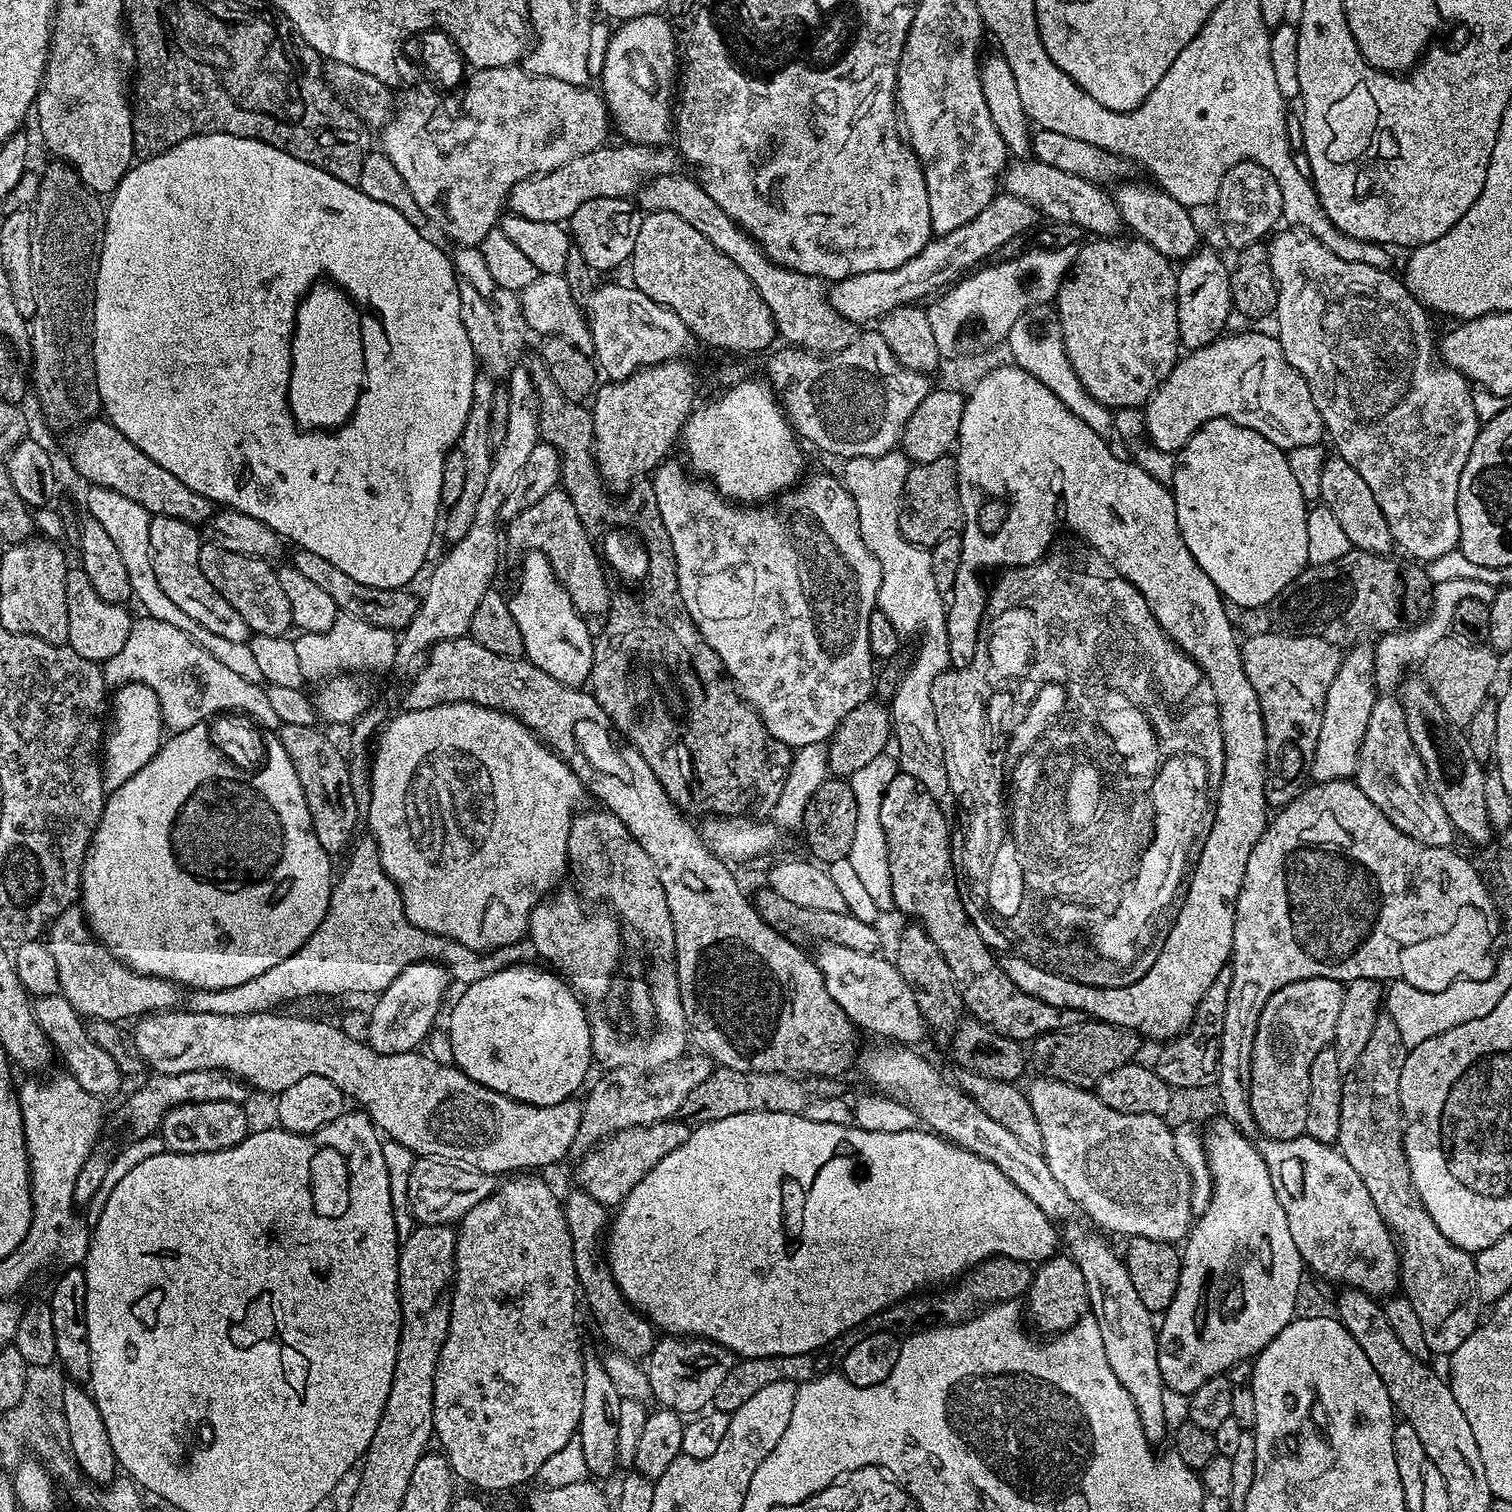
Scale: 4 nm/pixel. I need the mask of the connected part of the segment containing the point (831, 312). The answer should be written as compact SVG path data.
M681 174L670 176L654 176L639 189L638 204L645 213L649 212L669 212L678 214L678 218L683 218L706 238L706 242L711 242L713 246L718 246L750 282L754 282L754 290L762 294L762 302L770 306L770 314L776 323L776 330L781 341L787 342L791 347L802 348L806 352L815 352L817 354L827 354L837 352L850 342L856 339L858 335L857 325L842 318L838 310L834 310L829 293L826 291L825 281L819 276L807 276L798 274L789 268L783 268L781 264L776 264L759 248L751 238L744 233L706 194L706 190L695 179L688 179Z

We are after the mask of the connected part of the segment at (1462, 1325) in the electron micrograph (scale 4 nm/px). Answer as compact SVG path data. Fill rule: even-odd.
M1387 1014L1379 1015L1357 1064L1343 1077L1336 1144L1346 1162L1358 1170L1358 1178L1366 1182L1366 1190L1370 1190L1378 1214L1382 1214L1398 1237L1402 1292L1422 1321L1428 1352L1451 1354L1480 1327L1482 1301L1473 1253L1454 1246L1454 1242L1434 1226L1434 1218L1430 1218L1426 1206L1422 1206L1410 1178L1404 1149L1404 1115L1400 1109L1402 1066L1406 1066L1408 1050L1402 1042L1402 1034L1398 1034L1398 1026L1394 1026Z

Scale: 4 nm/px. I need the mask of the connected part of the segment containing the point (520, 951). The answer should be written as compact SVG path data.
M370 838L359 840L355 841L351 849L352 857L349 858L344 873L341 876L339 873L338 879L333 883L332 897L328 903L328 920L336 920L336 944L344 951L344 972L353 980L354 991L367 993L368 984L398 978L398 974L406 970L406 966L421 962L442 965L455 983L457 980L460 986L467 986L513 962L528 962L533 959L532 945L528 942L517 942L485 954L411 924L404 917L404 903L398 886L384 874L380 860L376 857L376 843Z

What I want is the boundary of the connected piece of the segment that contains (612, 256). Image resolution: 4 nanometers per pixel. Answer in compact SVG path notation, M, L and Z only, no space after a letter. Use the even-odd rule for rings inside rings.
M619 196L594 198L594 202L582 202L582 206L574 210L570 221L571 239L590 267L603 274L631 261L641 219L641 209L631 199Z

